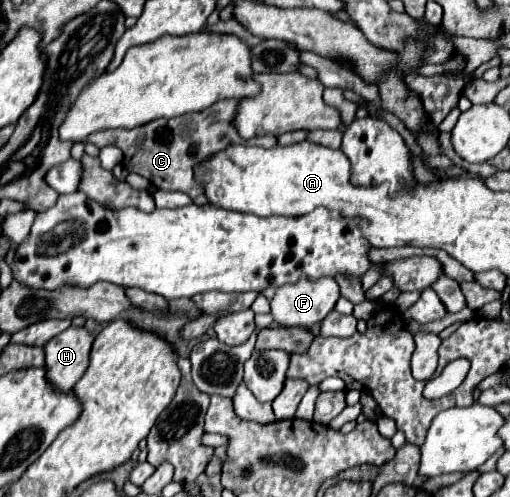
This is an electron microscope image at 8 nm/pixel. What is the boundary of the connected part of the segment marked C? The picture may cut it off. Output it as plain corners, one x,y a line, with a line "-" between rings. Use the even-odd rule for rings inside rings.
224,99
216,101
208,109
200,113
186,113
174,119
158,119
148,125
136,127
136,129
108,129
92,133
86,143
92,143
96,147
104,145
116,145
124,153
124,169
130,173
138,173
146,177
150,183
154,183
162,191
182,191
196,199
202,193
202,187
194,181
194,165
200,163
200,159
226,149
230,143
242,143
242,145
260,145
260,147
274,147
274,137
256,137
252,141
244,141
236,129
236,111
238,111
238,99

